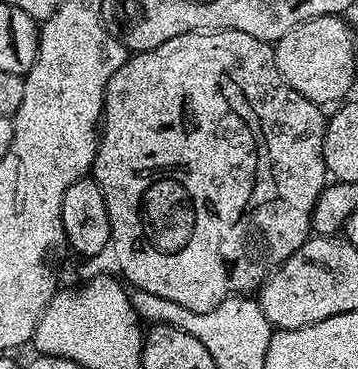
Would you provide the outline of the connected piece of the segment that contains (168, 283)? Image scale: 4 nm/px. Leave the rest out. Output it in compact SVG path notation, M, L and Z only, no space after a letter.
M210 30L208 34L180 34L157 48L126 57L115 76L111 76L105 90L103 129L91 167L91 177L99 184L107 204L111 224L111 255L121 269L120 277L134 290L154 293L197 313L210 312L228 298L256 291L278 266L282 266L311 237L313 209L327 185L323 160L327 114L321 110L324 109L318 103L307 100L281 79L281 73L273 63L273 46L263 40L255 40L255 36L247 36L247 32Z

